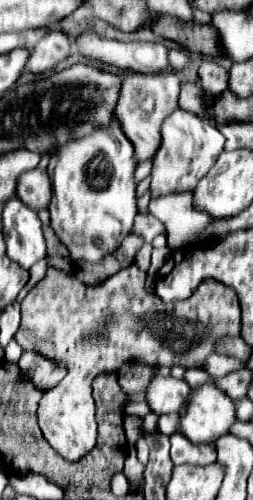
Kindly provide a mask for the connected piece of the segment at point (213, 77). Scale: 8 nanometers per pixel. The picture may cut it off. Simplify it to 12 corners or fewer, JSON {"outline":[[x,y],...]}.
{"outline":[[213,60],[199,68],[203,90],[213,96],[229,84],[227,70]]}

